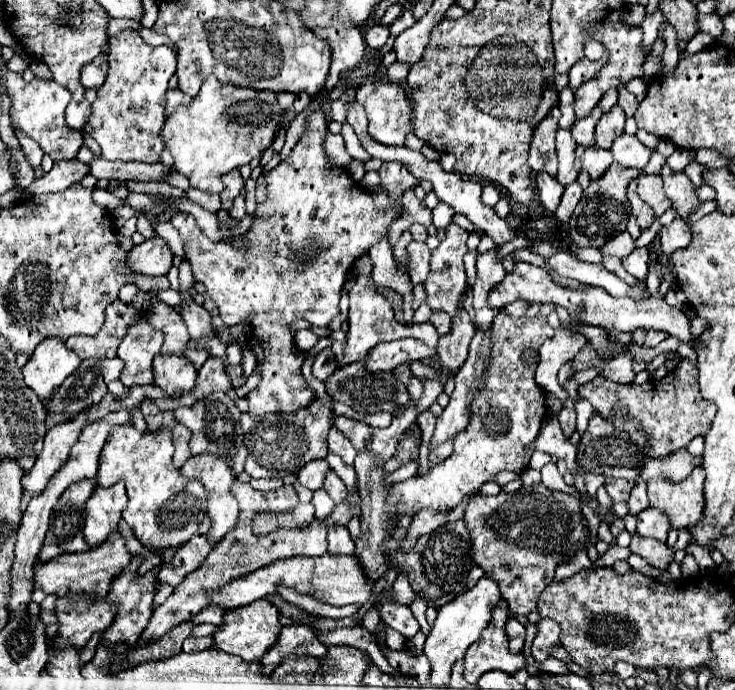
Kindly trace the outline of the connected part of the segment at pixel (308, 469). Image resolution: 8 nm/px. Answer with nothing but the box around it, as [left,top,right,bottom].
[297,459,329,491]

